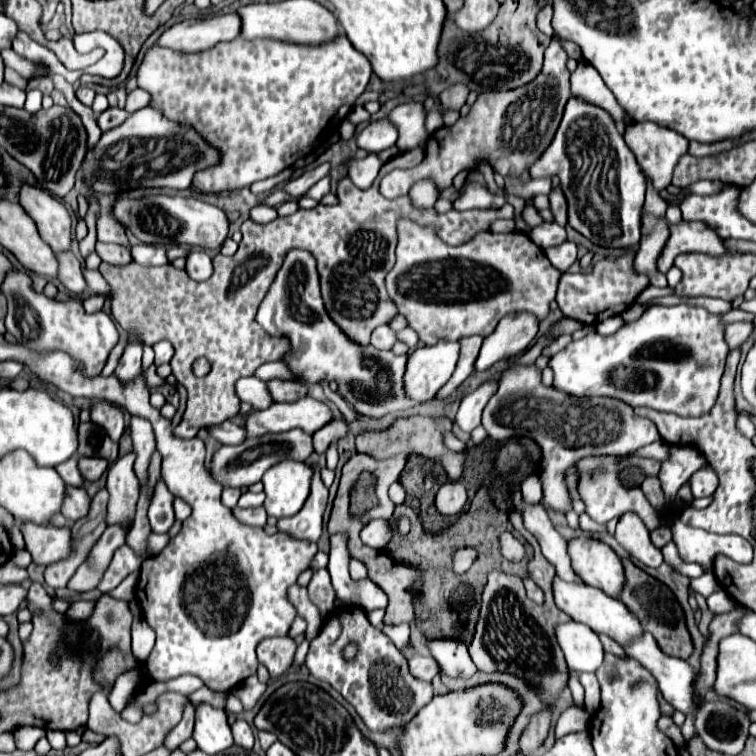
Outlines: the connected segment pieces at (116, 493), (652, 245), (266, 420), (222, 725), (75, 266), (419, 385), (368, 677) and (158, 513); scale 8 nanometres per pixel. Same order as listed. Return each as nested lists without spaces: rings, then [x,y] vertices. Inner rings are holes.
[[[128,453],[114,461],[108,469],[108,483],[106,489],[110,491],[110,503],[108,503],[108,525],[120,523],[130,525],[134,519],[136,503],[138,503],[138,479],[134,475],[134,453]]]
[[[642,213],[642,241],[634,257],[634,273],[646,275],[654,287],[666,287],[666,275],[658,271],[658,257],[666,247],[670,237],[670,223],[666,215],[656,217],[652,213]]]
[[[302,397],[294,403],[272,403],[264,411],[250,413],[246,419],[246,433],[250,437],[266,435],[266,433],[282,433],[290,429],[302,429],[306,433],[318,431],[334,419],[334,411],[312,397]]]
[[[210,705],[196,707],[196,725],[194,725],[194,741],[198,749],[214,755],[234,745],[230,725],[226,721],[224,709],[214,709]]]
[[[64,251],[58,255],[58,271],[60,271],[60,281],[66,289],[70,289],[72,293],[86,293],[88,291],[88,283],[82,275],[82,265],[80,261],[74,257],[72,251]]]
[[[442,339],[436,345],[424,345],[424,347],[418,347],[416,351],[412,351],[408,365],[406,365],[406,375],[404,375],[404,385],[406,385],[408,397],[414,401],[426,401],[432,395],[436,395],[438,389],[452,377],[458,357],[460,357],[460,341]]]
[[[348,607],[342,611],[338,609],[332,617],[336,617],[342,623],[342,635],[330,645],[310,645],[306,657],[306,667],[310,669],[310,673],[320,681],[330,683],[356,709],[356,713],[362,717],[370,731],[384,733],[406,725],[414,717],[412,709],[420,711],[426,703],[430,703],[434,695],[432,685],[424,681],[432,681],[434,675],[440,673],[438,663],[432,657],[420,655],[410,657],[406,663],[406,657],[400,651],[398,657],[386,657],[392,649],[392,641],[380,629],[370,625],[366,613],[360,607]],[[348,643],[360,645],[358,657],[354,661],[344,661],[342,657],[342,649]],[[408,665],[410,673],[416,679],[408,673]]]
[[[160,479],[154,487],[154,499],[148,509],[150,527],[154,533],[168,533],[168,529],[174,523],[174,511],[172,511],[174,495],[170,495],[164,479]]]

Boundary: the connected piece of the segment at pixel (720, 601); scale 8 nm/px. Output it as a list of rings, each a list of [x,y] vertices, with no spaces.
[[[718,589],[708,597],[708,607],[712,613],[728,613],[734,609],[734,599],[730,599],[730,595],[726,595],[726,591]]]

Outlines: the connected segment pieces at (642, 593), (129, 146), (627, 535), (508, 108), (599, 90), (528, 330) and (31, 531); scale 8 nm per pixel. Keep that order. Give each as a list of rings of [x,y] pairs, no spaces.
[[[624,559],[622,563],[624,563],[624,571],[626,571],[626,585],[620,595],[620,601],[626,603],[626,607],[630,607],[630,611],[640,619],[644,631],[654,635],[658,647],[666,655],[686,661],[694,653],[694,643],[692,643],[690,631],[686,627],[686,619],[682,615],[684,611],[682,611],[680,603],[676,601],[674,593],[664,583],[660,583],[658,579],[654,579],[648,573],[644,573],[642,569],[638,569],[630,559]]]
[[[144,107],[132,113],[120,127],[106,131],[98,145],[88,151],[82,165],[82,179],[94,193],[124,191],[134,187],[188,189],[192,187],[192,179],[198,171],[218,163],[220,151],[210,143],[206,145],[206,139],[198,131],[194,131],[190,125],[164,119],[162,111],[158,109]]]
[[[624,513],[616,527],[616,539],[634,558],[648,567],[658,568],[662,565],[662,551],[650,541],[650,531],[642,519],[634,513]]]
[[[556,37],[546,49],[542,73],[526,87],[514,91],[488,91],[482,93],[472,111],[466,117],[460,117],[452,127],[442,127],[428,139],[428,151],[422,165],[412,169],[394,169],[388,173],[380,191],[386,199],[396,199],[406,195],[410,187],[420,179],[434,179],[440,189],[452,185],[452,179],[462,169],[476,169],[476,159],[484,159],[504,177],[520,177],[528,167],[542,155],[550,145],[566,101],[570,99],[570,71],[566,69],[568,53],[562,47],[562,41]]]
[[[584,59],[578,61],[578,69],[572,73],[572,95],[582,97],[582,101],[604,109],[616,121],[620,131],[626,128],[624,111],[618,107],[618,101],[602,83],[598,71],[594,71],[594,67],[590,67],[590,63],[586,63]]]
[[[512,313],[506,315],[492,335],[488,335],[482,343],[480,355],[474,363],[476,371],[490,369],[496,361],[514,359],[524,353],[538,333],[538,319],[528,313]]]
[[[22,523],[22,533],[26,539],[26,549],[38,565],[48,567],[52,563],[66,561],[74,553],[74,539],[68,527],[60,529],[52,525]]]

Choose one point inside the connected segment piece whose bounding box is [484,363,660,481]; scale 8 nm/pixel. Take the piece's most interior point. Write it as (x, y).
(567, 428)

